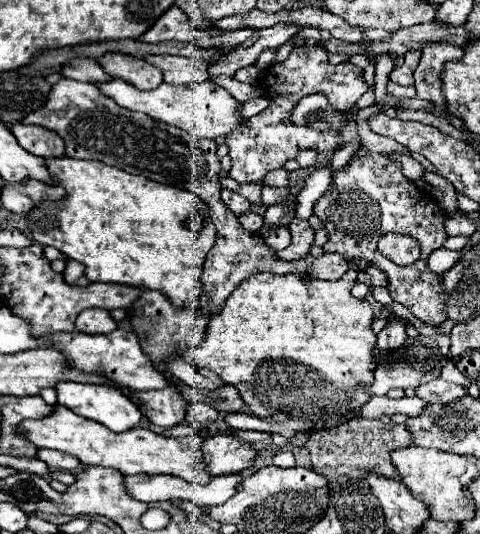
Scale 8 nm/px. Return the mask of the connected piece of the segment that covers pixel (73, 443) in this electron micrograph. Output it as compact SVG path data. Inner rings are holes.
M61 405L55 407L55 413L41 419L41 421L23 421L19 427L27 433L29 441L35 443L37 447L47 447L47 449L57 449L63 453L69 453L77 457L83 465L101 465L101 467L111 467L121 471L123 475L133 475L133 473L165 473L165 475L175 475L183 477L191 483L207 485L213 477L205 469L203 461L203 437L199 433L191 433L187 437L179 439L169 439L163 435L153 433L151 429L129 429L123 433L115 433L107 429L101 423L95 423L91 419L83 419L75 415L71 409L65 409ZM133 469L149 469L149 471L133 471Z

